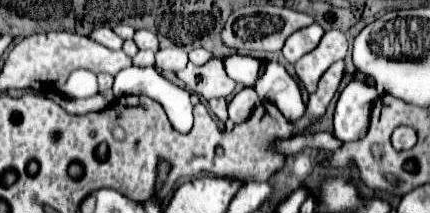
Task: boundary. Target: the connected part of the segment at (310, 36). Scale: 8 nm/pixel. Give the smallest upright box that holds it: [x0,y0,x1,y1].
[282,24,324,64]

